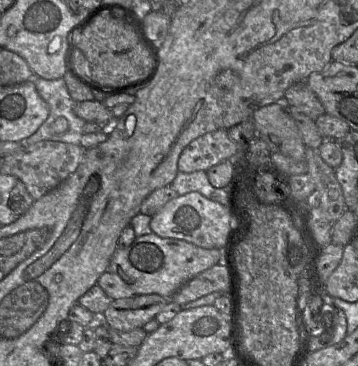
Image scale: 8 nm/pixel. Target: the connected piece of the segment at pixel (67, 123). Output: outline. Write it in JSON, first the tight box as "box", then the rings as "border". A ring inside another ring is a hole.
{"box":[20,75,86,146],"border":[[[34,75],[33,83],[49,107],[49,116],[33,135],[20,141],[21,146],[45,140],[80,145],[86,121],[74,113],[77,102],[71,98],[64,79],[47,80]]]}

